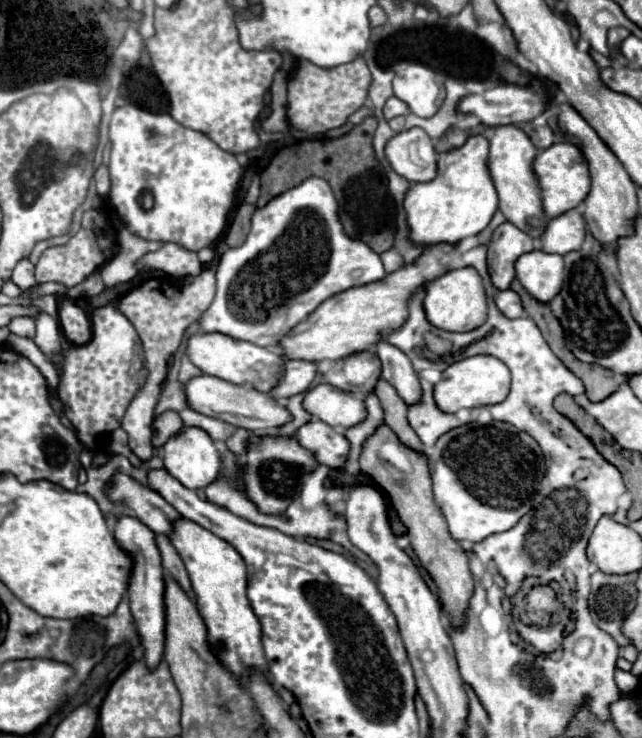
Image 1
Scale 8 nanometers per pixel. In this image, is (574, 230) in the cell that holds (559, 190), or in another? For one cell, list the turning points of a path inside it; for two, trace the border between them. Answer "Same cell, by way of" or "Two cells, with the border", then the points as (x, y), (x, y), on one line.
Two cells, with the border (549, 220), (554, 219), (554, 217), (558, 217), (558, 215), (562, 215), (562, 213), (566, 213), (566, 211), (571, 211), (575, 208), (580, 209)

